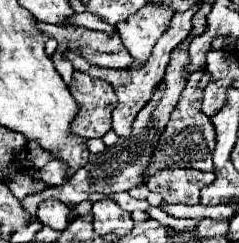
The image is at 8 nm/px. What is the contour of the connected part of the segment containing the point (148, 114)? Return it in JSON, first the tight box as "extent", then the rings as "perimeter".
{"extent":[21,37,191,217],"perimeter":[[[187,37],[183,43],[179,43],[179,47],[175,47],[175,51],[171,51],[171,61],[167,65],[165,77],[161,79],[159,87],[155,87],[151,101],[137,113],[137,117],[133,121],[133,135],[129,139],[123,139],[121,143],[117,143],[113,147],[107,147],[99,155],[91,155],[89,167],[81,167],[63,185],[47,187],[39,193],[27,195],[21,203],[23,203],[23,209],[31,217],[35,217],[35,211],[37,211],[37,207],[43,199],[55,197],[59,201],[77,205],[77,203],[89,199],[89,195],[93,195],[93,193],[123,193],[123,191],[129,191],[129,189],[143,183],[143,171],[147,171],[147,163],[151,163],[151,151],[155,151],[155,143],[159,141],[159,135],[163,133],[165,125],[169,123],[171,111],[175,109],[179,95],[183,93],[183,87],[187,85],[185,73],[187,73],[187,67],[189,67],[189,43],[191,43],[191,37]]]}

